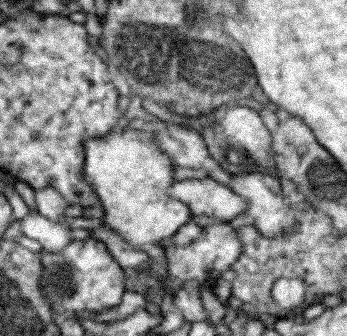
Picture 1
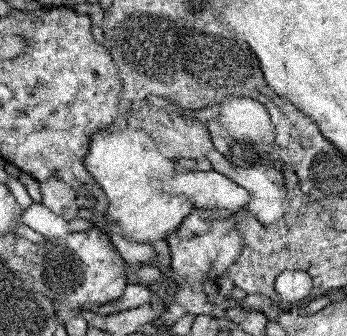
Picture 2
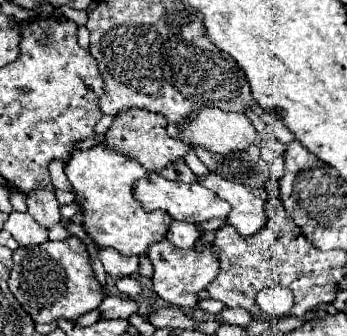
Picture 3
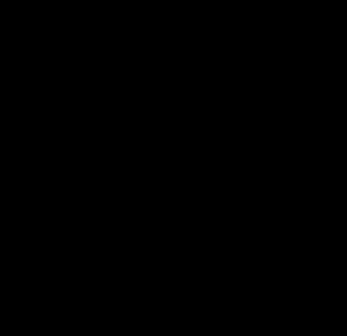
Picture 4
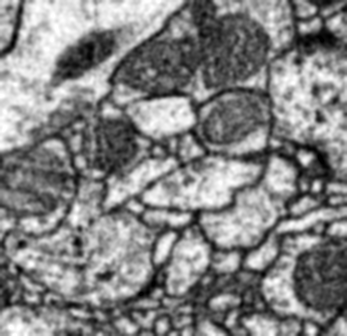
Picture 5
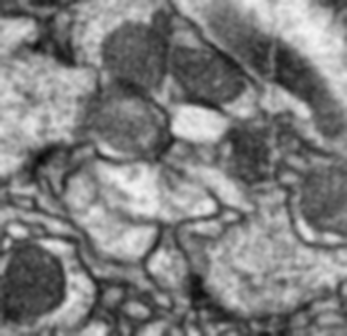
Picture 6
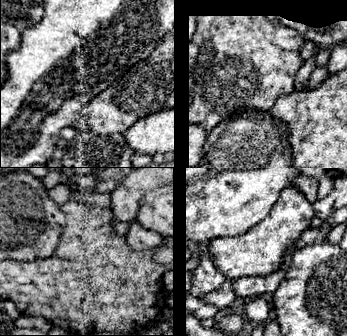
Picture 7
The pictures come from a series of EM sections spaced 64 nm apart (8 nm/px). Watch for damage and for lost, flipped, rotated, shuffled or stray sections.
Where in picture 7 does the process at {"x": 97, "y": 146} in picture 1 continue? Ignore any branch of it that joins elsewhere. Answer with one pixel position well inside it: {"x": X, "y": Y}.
{"x": 259, "y": 252}

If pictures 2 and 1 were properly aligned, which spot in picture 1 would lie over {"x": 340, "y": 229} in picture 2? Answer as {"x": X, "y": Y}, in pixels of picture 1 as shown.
{"x": 336, "y": 235}

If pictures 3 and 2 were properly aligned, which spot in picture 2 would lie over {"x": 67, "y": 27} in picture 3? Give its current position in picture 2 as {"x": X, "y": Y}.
{"x": 79, "y": 18}

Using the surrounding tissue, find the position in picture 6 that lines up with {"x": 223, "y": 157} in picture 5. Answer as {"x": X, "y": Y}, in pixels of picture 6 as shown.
{"x": 140, "y": 165}

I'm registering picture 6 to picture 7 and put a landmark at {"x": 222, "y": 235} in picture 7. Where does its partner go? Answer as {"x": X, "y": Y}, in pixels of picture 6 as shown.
{"x": 145, "y": 223}

